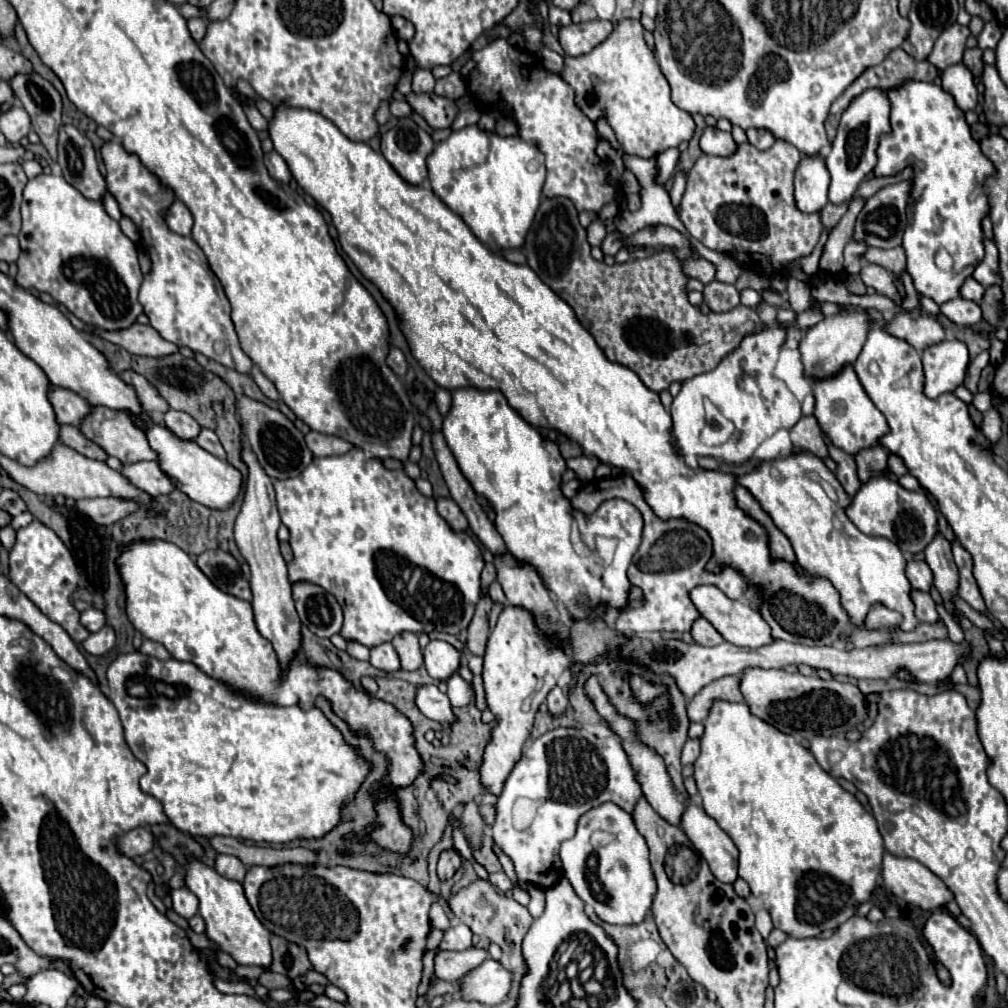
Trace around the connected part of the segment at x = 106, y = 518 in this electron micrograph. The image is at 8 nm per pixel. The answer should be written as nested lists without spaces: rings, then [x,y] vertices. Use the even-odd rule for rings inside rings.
[[[98,497],[98,499],[82,499],[76,501],[76,509],[86,513],[98,525],[112,525],[126,515],[132,515],[140,507],[134,499],[120,499],[120,497]]]

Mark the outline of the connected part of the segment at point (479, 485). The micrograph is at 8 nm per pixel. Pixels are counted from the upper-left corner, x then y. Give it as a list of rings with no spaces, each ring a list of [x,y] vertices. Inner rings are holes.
[[[476,387],[454,389],[450,411],[442,423],[442,433],[464,477],[470,481],[478,495],[484,495],[492,503],[496,511],[496,529],[506,541],[506,549],[514,557],[532,563],[538,573],[548,579],[548,587],[558,595],[558,599],[564,603],[572,617],[584,617],[586,609],[598,613],[596,605],[600,603],[606,603],[608,607],[624,607],[628,603],[630,581],[626,577],[626,569],[641,543],[643,529],[642,515],[634,505],[624,499],[610,499],[604,501],[590,517],[584,517],[578,510],[573,509],[568,502],[570,500],[560,491],[560,477],[566,471],[566,461],[562,459],[556,443],[542,439],[540,433],[508,405],[506,397],[500,391],[482,391]],[[572,521],[578,523],[582,541],[588,547],[596,547],[594,537],[612,537],[620,541],[610,565],[602,565],[598,555],[580,557],[574,551],[574,545],[570,541]]]

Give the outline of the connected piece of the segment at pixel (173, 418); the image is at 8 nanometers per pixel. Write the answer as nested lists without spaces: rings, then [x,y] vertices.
[[[168,409],[164,413],[164,425],[180,439],[196,439],[200,425],[194,421],[192,415],[176,409]]]

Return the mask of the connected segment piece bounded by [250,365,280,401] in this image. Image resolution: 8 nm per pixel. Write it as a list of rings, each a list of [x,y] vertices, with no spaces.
[[[256,365],[252,367],[250,375],[252,375],[252,379],[256,381],[256,385],[260,387],[260,391],[262,391],[268,399],[274,399],[274,401],[280,399],[280,393],[278,393],[278,389],[274,387],[274,383],[272,383],[272,381],[270,381],[270,379],[268,379],[268,377],[266,377],[266,375],[256,367]]]

